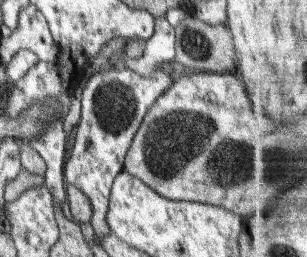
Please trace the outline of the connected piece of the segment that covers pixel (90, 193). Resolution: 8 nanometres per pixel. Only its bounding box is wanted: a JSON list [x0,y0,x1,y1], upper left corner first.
[64,68,179,236]

